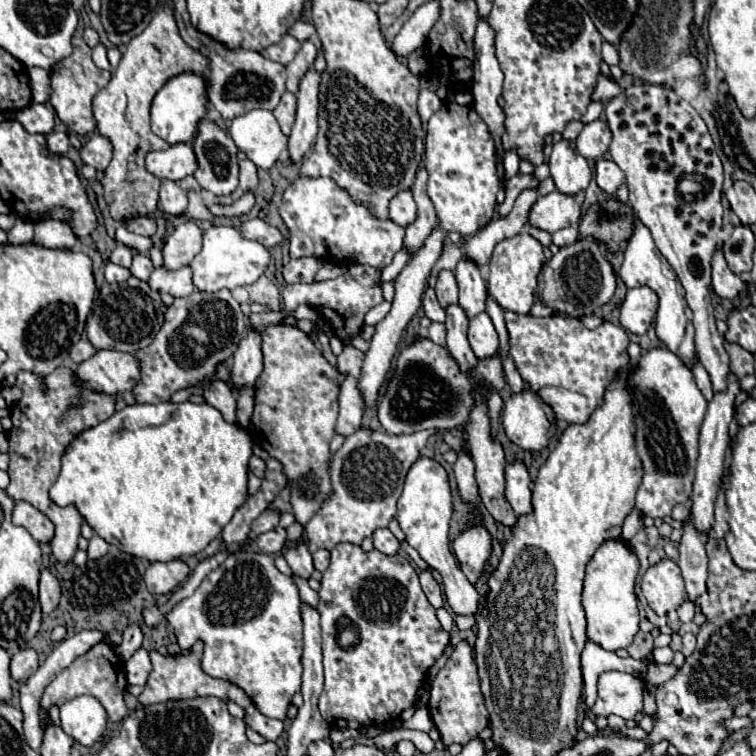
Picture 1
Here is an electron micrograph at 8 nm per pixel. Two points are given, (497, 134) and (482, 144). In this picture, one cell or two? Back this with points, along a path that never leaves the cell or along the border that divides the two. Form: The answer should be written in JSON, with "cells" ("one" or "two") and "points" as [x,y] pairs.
{"cells":"two","points":[[472,105],[477,115],[487,126],[495,144],[496,168],[499,182],[499,192],[496,198],[498,204]]}

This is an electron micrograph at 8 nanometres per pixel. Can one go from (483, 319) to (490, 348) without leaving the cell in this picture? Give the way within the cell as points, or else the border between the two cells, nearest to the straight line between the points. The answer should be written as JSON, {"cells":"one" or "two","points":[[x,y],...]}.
{"cells":"one","points":[[490,334]]}

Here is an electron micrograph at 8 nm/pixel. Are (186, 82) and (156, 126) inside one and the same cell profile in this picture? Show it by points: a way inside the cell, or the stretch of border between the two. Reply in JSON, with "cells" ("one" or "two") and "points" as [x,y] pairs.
{"cells":"one","points":[[178,106]]}

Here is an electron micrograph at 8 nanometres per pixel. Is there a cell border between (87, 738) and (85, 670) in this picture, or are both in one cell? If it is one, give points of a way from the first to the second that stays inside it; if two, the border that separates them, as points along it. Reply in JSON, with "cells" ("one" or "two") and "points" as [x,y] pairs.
{"cells":"two","points":[[60,708],[61,705],[68,703],[75,697],[83,695],[95,697],[105,707],[110,723]]}

